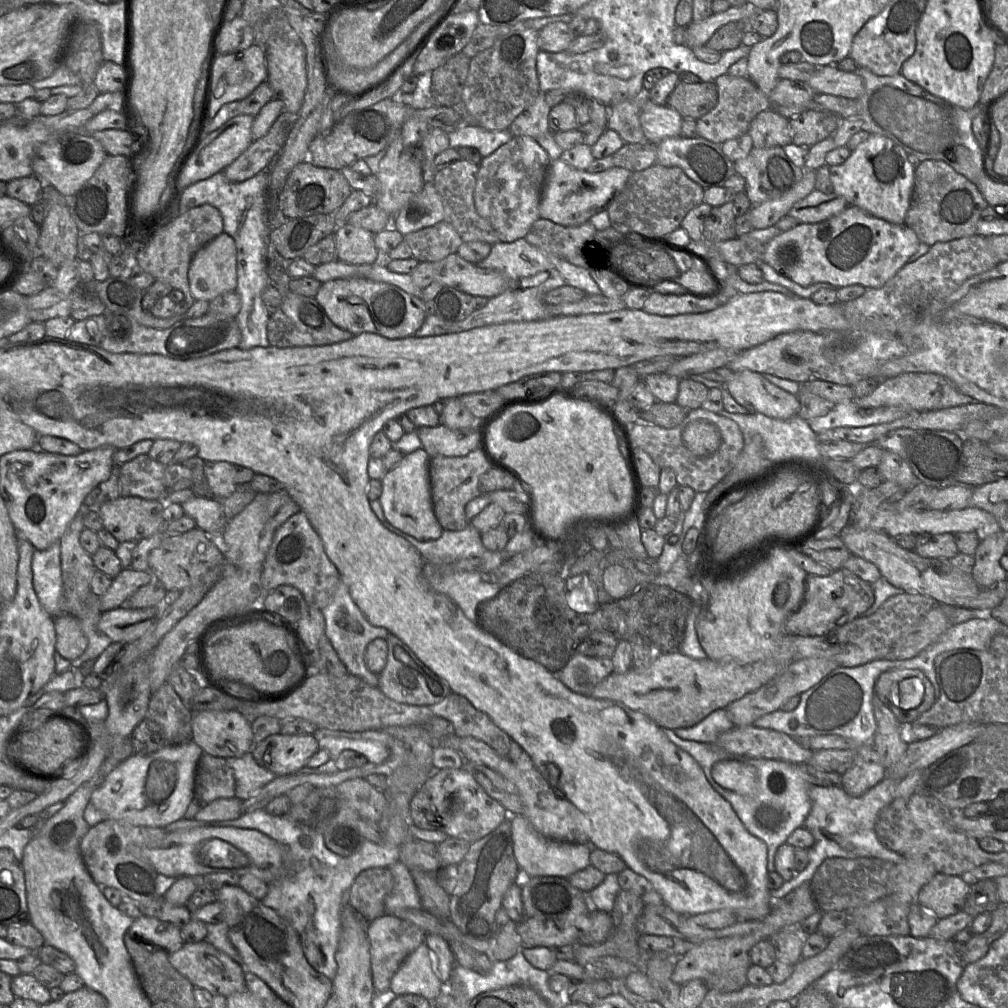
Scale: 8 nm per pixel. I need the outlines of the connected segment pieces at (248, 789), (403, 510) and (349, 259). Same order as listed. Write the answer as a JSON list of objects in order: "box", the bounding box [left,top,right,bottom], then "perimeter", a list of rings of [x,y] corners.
[{"box":[225,752,277,800],"perimeter":[[[251,752],[239,758],[226,758],[225,760],[233,770],[235,797],[240,800],[254,797],[261,788],[277,777],[273,772],[259,766]]]},{"box":[378,448,443,541],"perimeter":[[[422,448],[403,455],[398,465],[381,480],[382,493],[378,499],[387,521],[420,541],[437,540],[443,533],[433,510],[429,481],[430,458]]]},{"box":[333,222,381,265],"perimeter":[[[344,222],[338,225],[333,235],[339,261],[361,265],[381,260],[372,232]]]}]

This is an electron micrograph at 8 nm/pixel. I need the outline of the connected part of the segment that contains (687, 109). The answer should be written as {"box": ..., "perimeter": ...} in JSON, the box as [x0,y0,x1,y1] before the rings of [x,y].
{"box":[666,81,718,120],"perimeter":[[[679,81],[667,98],[666,105],[683,118],[697,120],[711,111],[718,101],[718,89],[714,81]]]}

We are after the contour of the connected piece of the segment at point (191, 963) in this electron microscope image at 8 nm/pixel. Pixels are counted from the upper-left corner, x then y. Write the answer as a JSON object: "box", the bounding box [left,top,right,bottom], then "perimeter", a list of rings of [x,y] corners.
{"box":[168,940,247,997],"perimeter":[[[206,940],[195,943],[185,942],[179,949],[168,952],[169,962],[181,975],[186,977],[194,987],[206,989],[213,996],[228,997],[232,993],[243,992],[247,989],[246,970]]]}

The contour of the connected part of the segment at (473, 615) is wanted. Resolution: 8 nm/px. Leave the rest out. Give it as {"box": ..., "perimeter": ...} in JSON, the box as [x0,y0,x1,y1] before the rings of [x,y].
{"box":[428,571,503,623],"perimeter":[[[478,571],[440,574],[437,572],[428,581],[435,591],[452,599],[472,622],[477,623],[479,603],[495,597],[503,587],[495,582],[484,582]]]}

